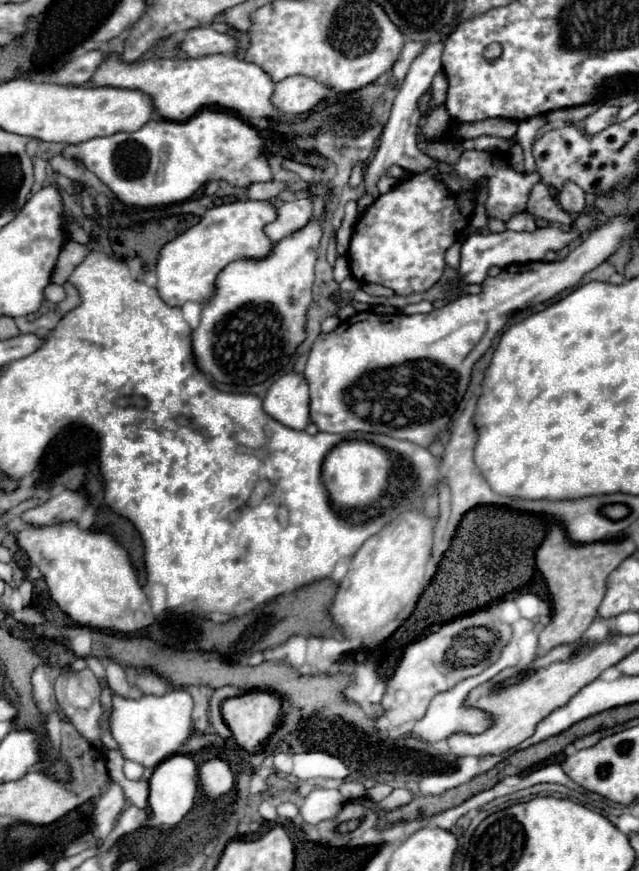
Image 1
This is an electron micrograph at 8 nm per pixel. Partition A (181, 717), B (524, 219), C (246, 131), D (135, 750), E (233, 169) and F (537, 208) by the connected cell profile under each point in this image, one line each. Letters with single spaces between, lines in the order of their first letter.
A D
B
C E
F

